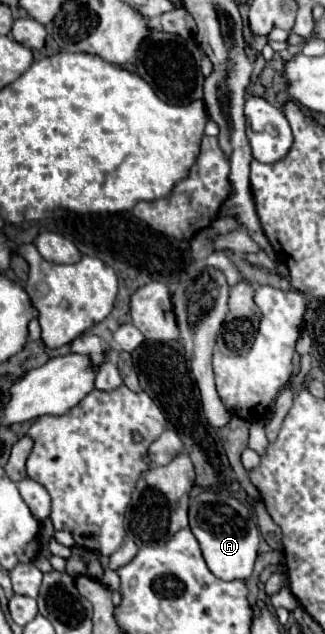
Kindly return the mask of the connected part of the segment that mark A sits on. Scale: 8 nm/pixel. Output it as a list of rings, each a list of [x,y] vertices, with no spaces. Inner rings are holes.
[[[200,489],[198,495],[190,499],[190,531],[194,533],[208,569],[222,581],[248,579],[254,569],[260,531],[250,517],[244,503],[230,497],[224,489]]]

